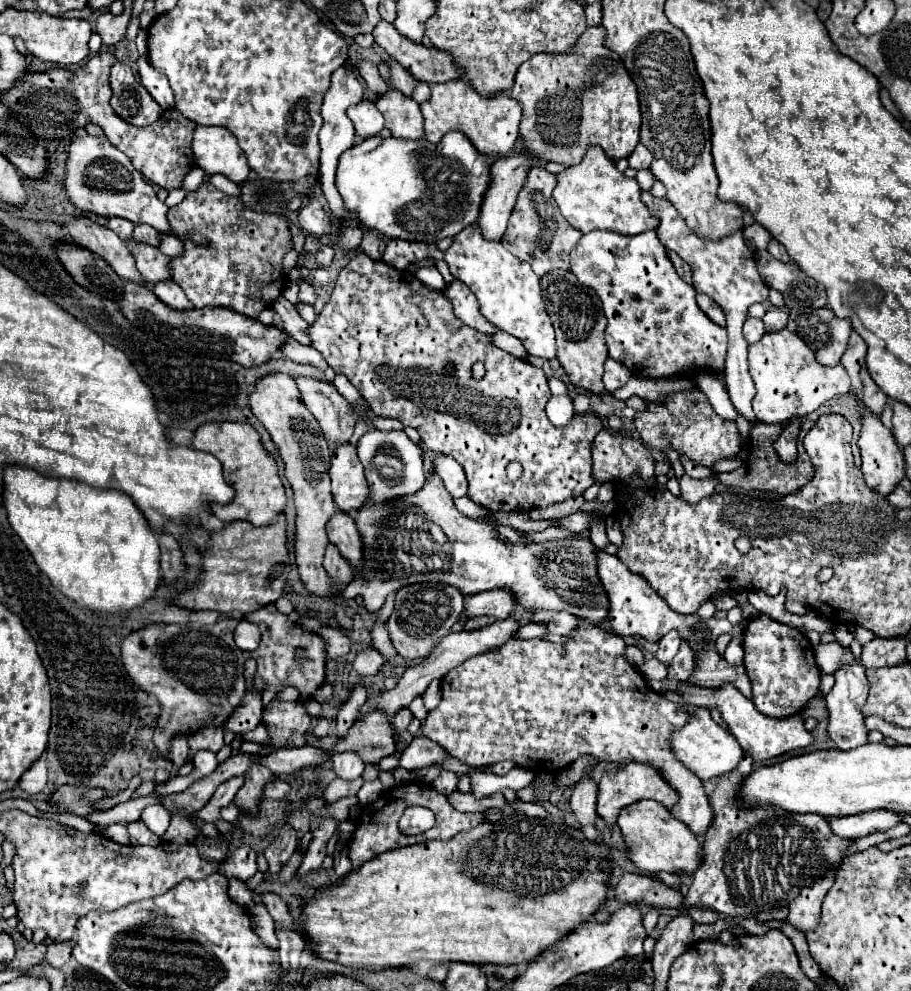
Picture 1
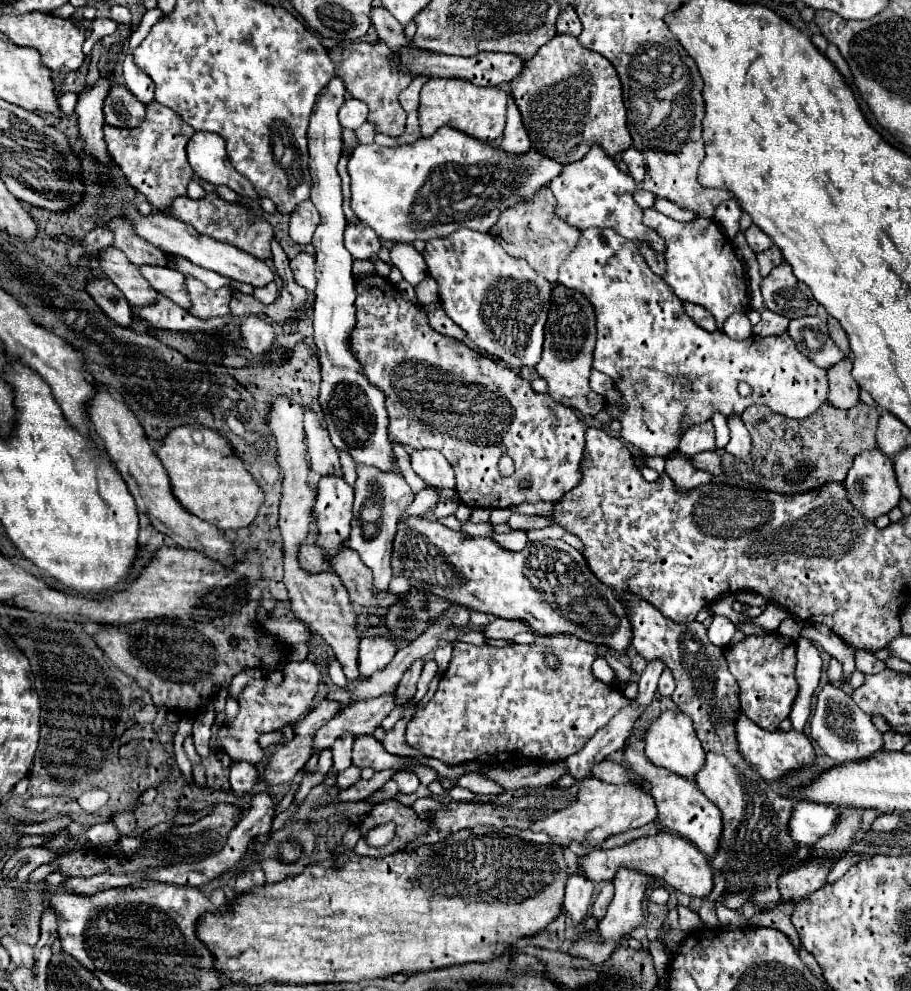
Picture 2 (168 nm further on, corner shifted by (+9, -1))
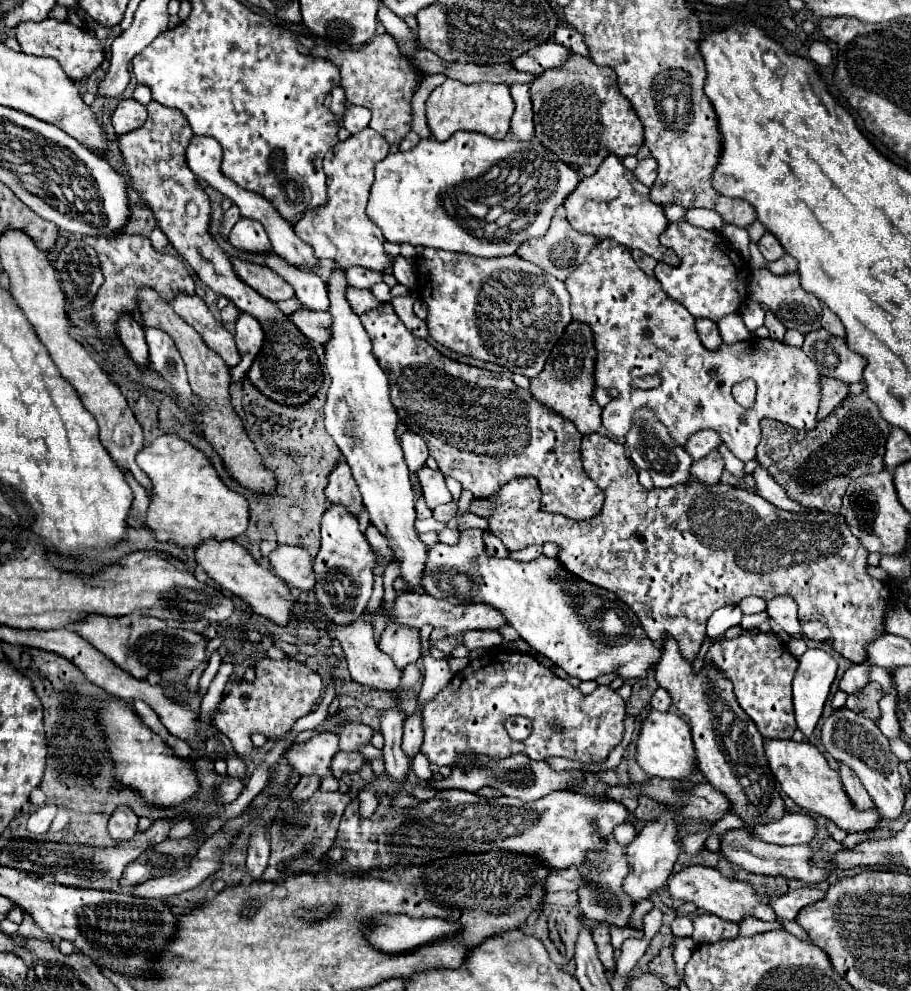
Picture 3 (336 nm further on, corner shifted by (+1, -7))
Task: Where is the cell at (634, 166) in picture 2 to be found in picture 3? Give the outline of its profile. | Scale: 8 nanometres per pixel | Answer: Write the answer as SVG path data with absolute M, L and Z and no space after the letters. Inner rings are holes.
M649 156L649 158L639 160L639 164L637 164L637 168L635 168L633 172L635 172L635 176L637 176L637 180L639 180L641 184L651 186L653 180L655 180L655 176L657 176L657 164L655 164L655 160Z

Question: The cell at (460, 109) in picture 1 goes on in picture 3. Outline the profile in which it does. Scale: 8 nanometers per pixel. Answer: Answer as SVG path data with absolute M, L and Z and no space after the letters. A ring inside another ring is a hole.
M447 78L439 88L435 88L427 100L427 124L435 140L443 142L457 130L471 130L485 134L495 140L503 140L509 132L509 118L515 110L513 98L507 84L463 84L459 80Z

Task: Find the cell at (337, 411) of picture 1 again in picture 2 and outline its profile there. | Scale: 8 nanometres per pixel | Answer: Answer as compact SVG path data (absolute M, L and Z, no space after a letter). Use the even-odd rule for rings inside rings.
M305 410L303 414L305 414L303 424L305 424L305 432L307 432L307 448L309 448L309 458L311 458L311 462L309 462L311 470L317 472L319 476L331 476L331 474L343 476L337 448L329 442L329 434L321 426L321 420L311 410Z

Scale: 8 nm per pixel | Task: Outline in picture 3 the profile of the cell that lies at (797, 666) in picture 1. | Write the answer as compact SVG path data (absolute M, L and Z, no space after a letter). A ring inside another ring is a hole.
M770 629L757 636L739 636L733 640L717 640L709 648L705 660L715 664L725 676L733 682L733 692L741 704L741 708L755 722L757 730L763 738L791 738L795 732L795 712L793 712L793 696L791 682L797 672L797 658L789 652L787 644L783 644Z

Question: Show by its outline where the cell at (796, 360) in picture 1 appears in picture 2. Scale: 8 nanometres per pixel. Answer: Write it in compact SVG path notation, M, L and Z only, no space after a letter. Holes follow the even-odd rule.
M609 228L583 230L577 246L559 268L557 284L581 292L593 304L597 316L593 368L607 374L621 394L619 402L605 402L605 410L611 420L621 422L621 438L645 454L671 454L677 450L679 438L689 426L711 420L715 412L731 418L743 414L743 410L753 404L763 404L777 414L803 420L825 402L827 370L821 370L805 354L801 354L789 334L769 338L753 334L739 342L731 340L719 330L703 332L685 314L683 302L669 290L669 286L665 286L665 282L661 282L661 276L655 276L649 270L637 244ZM741 380L749 382L753 388L753 394L747 398L739 396L737 392L737 384Z

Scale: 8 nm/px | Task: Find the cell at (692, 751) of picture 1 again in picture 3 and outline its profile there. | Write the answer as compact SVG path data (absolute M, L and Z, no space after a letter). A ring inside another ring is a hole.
M653 710L649 714L649 718L643 722L643 728L639 734L637 762L649 776L685 780L685 776L689 776L689 772L693 772L693 764L697 764L697 754L693 748L689 724L677 714Z

